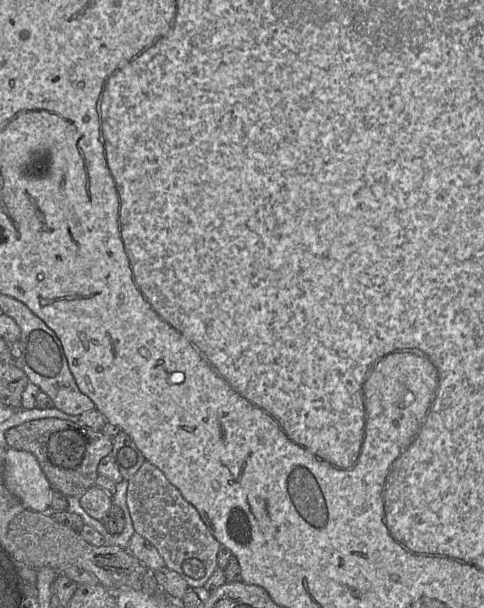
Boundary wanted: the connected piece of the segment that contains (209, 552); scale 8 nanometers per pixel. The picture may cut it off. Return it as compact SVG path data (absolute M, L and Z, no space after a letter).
M147 460L128 480L126 497L134 531L148 540L162 556L166 567L181 575L191 588L204 587L218 567L221 543L209 531L196 508Z

